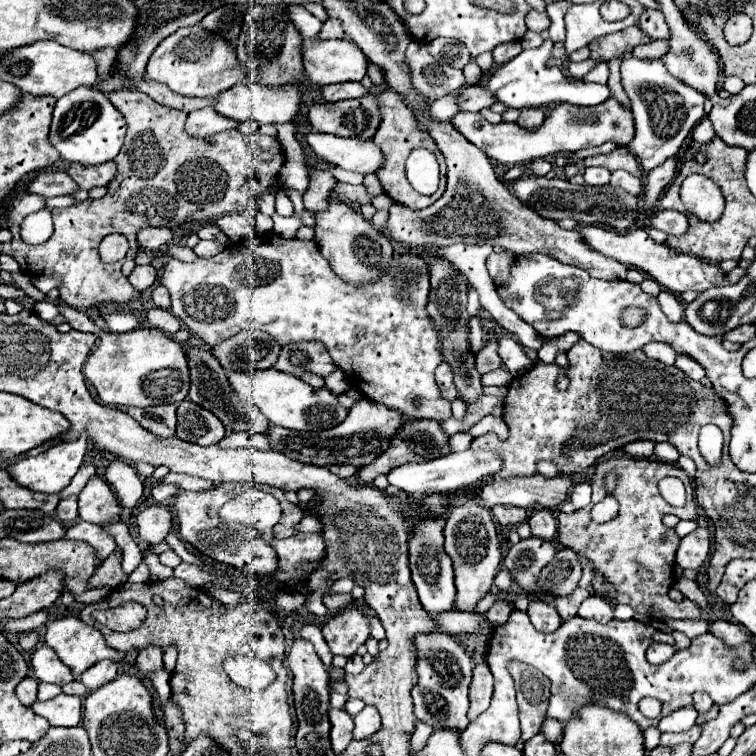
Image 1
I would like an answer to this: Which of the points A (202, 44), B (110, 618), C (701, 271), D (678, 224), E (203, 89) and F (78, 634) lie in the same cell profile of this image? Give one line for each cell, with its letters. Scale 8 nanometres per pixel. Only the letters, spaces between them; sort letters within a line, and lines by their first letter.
A E
B
C
D
F

